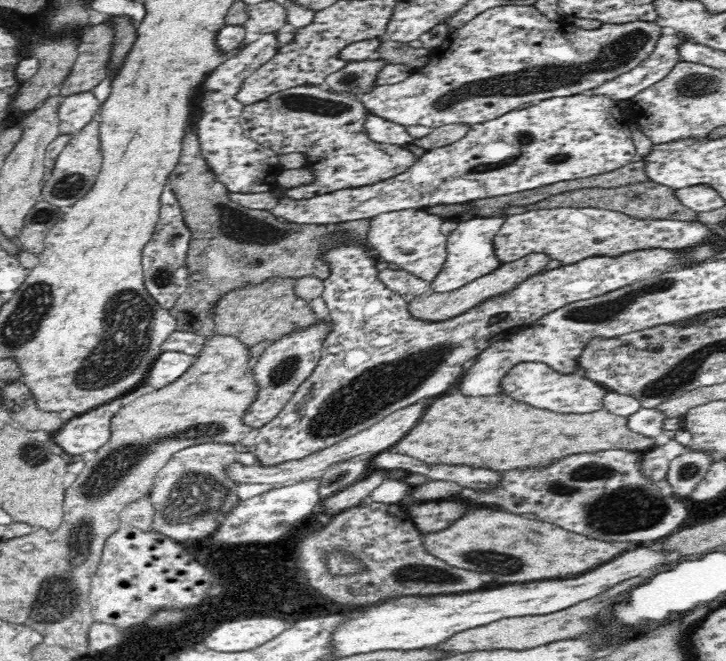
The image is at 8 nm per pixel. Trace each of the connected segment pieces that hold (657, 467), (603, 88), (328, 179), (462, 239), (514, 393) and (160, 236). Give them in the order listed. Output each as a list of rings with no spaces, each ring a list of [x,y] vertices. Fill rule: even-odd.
[[[672,438],[666,444],[656,445],[651,451],[645,452],[644,458],[639,464],[639,471],[649,480],[662,482],[662,480],[666,480],[666,472],[670,462],[676,460],[680,455],[684,455],[690,449]]]
[[[662,32],[658,42],[656,42],[656,48],[652,50],[646,60],[643,60],[636,68],[604,82],[586,94],[604,95],[604,97],[618,102],[636,97],[636,94],[642,93],[645,89],[653,86],[652,84],[660,82],[664,76],[670,74],[670,70],[681,61],[680,53],[676,48],[687,39],[680,33]]]
[[[319,85],[298,86],[284,90],[282,93],[274,94],[260,102],[244,106],[242,114],[239,115],[241,127],[244,134],[257,144],[276,152],[276,154],[290,154],[291,152],[302,152],[306,154],[306,168],[314,172],[314,182],[302,184],[294,188],[284,190],[283,196],[294,200],[314,198],[321,194],[328,194],[335,190],[360,188],[382,182],[406,172],[414,162],[415,156],[402,145],[391,145],[378,143],[370,139],[364,122],[369,110],[354,96],[338,94]]]
[[[506,216],[474,217],[466,222],[459,222],[456,230],[446,240],[446,262],[440,270],[440,274],[430,282],[433,293],[453,292],[460,286],[490,274],[500,266],[501,262],[496,258],[493,238],[504,224]]]
[[[521,363],[510,369],[500,380],[504,395],[530,406],[558,413],[584,414],[603,409],[603,398],[607,389],[588,378],[576,373],[560,374],[544,363]]]
[[[172,190],[164,191],[161,194],[160,202],[159,219],[150,240],[143,248],[141,265],[144,269],[144,285],[148,295],[150,295],[151,298],[154,298],[156,303],[160,304],[162,308],[170,311],[176,305],[180,295],[187,292],[189,289],[189,270],[186,264],[186,257],[189,249],[189,240],[191,239],[191,231],[185,226],[181,206]]]

